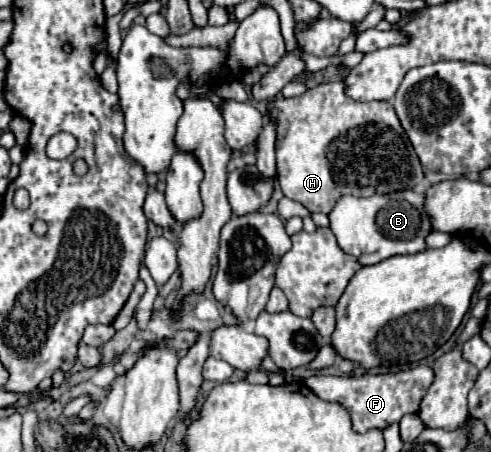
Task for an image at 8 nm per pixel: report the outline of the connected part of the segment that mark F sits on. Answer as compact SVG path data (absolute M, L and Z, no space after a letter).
M416 366L410 370L402 370L396 374L364 374L360 378L344 378L344 376L310 376L306 378L306 386L326 402L342 404L350 416L356 432L366 432L370 428L384 430L392 422L400 422L402 416L414 414L426 388L432 384L434 372L428 366Z

